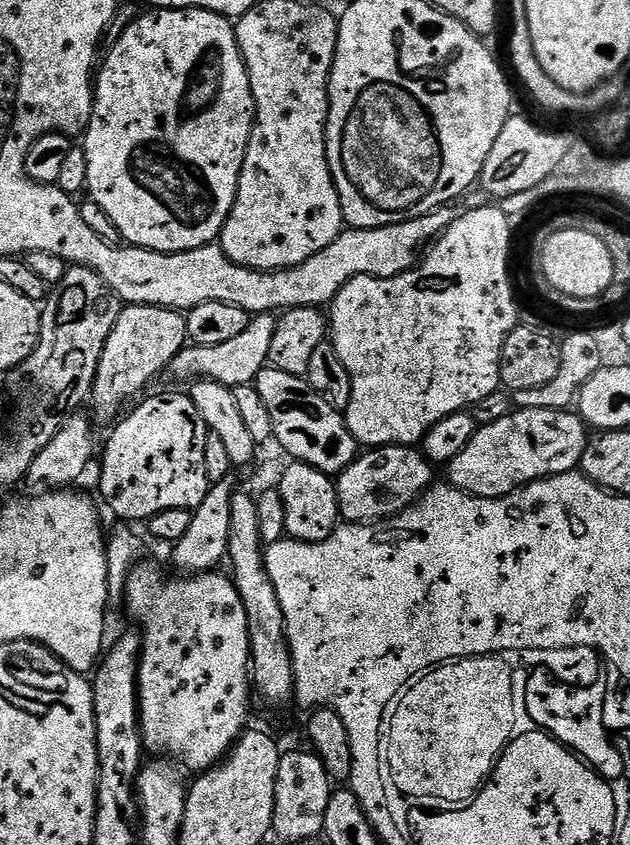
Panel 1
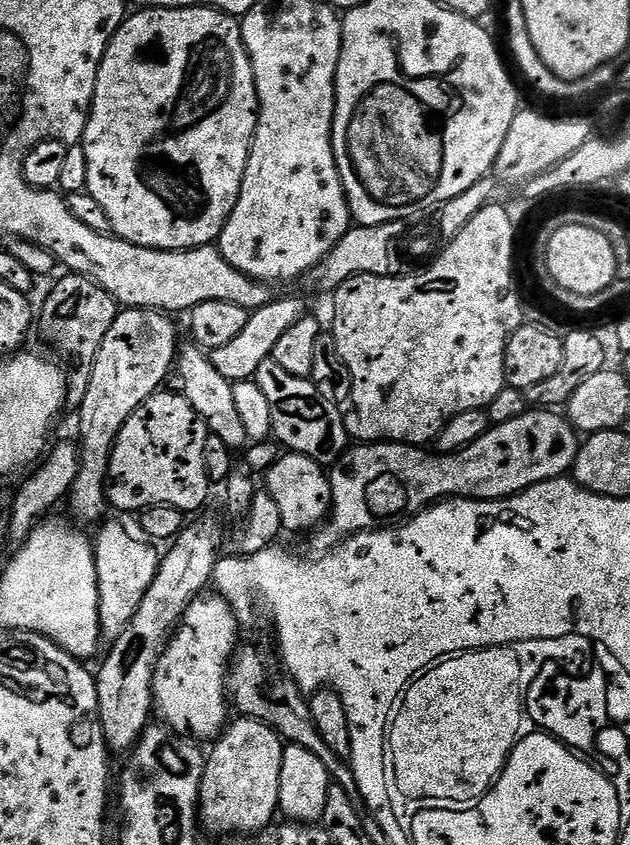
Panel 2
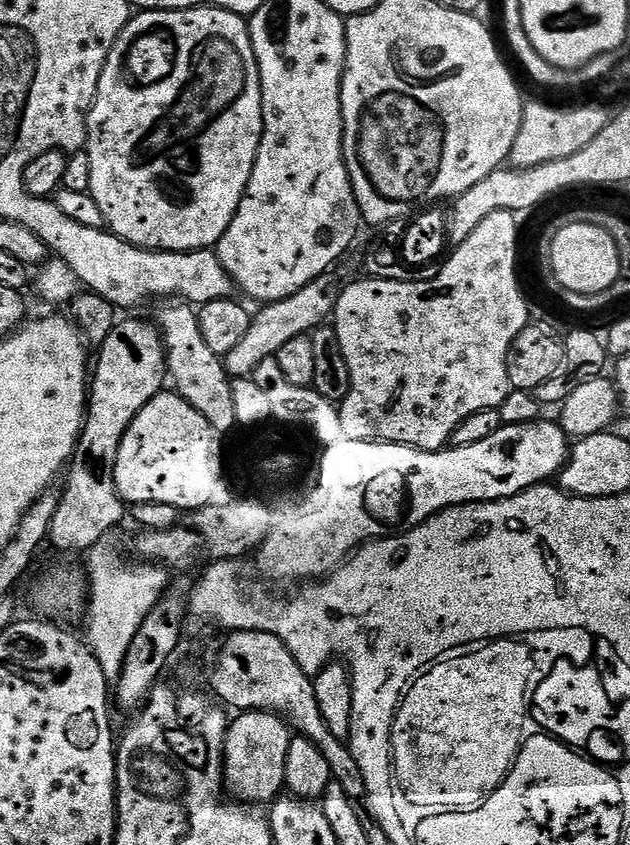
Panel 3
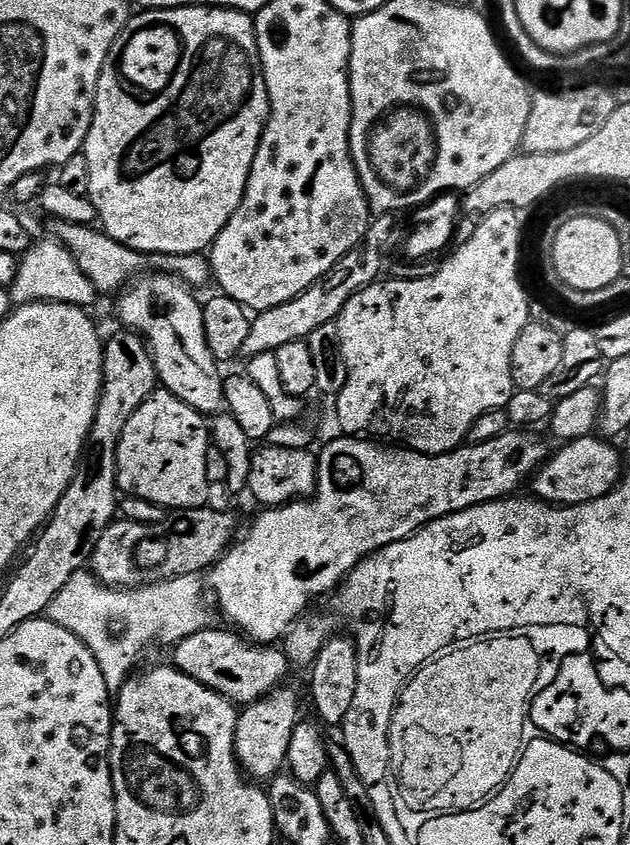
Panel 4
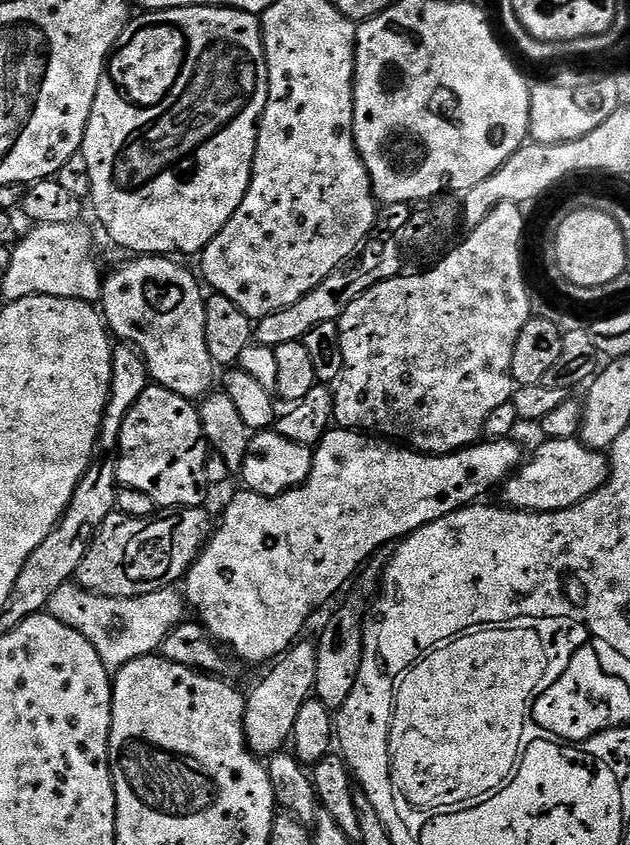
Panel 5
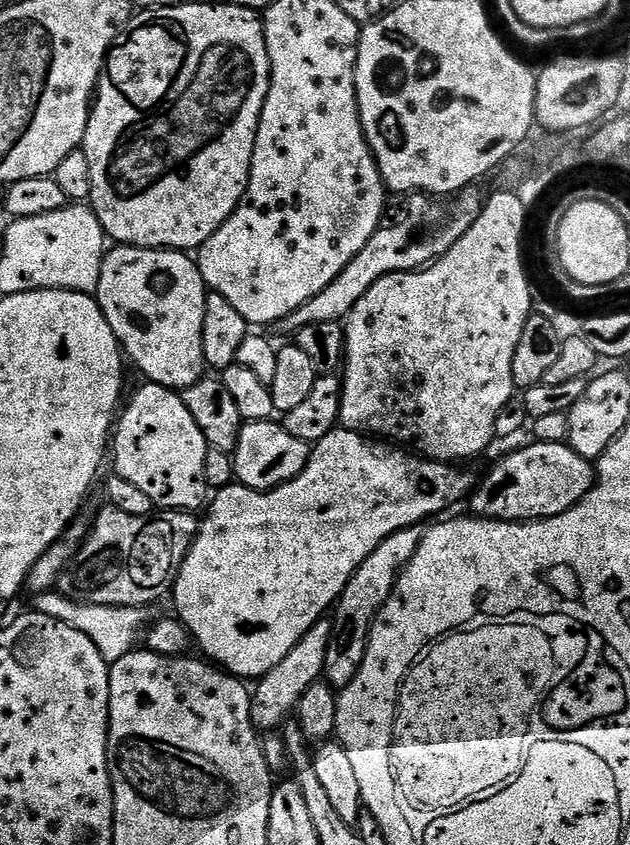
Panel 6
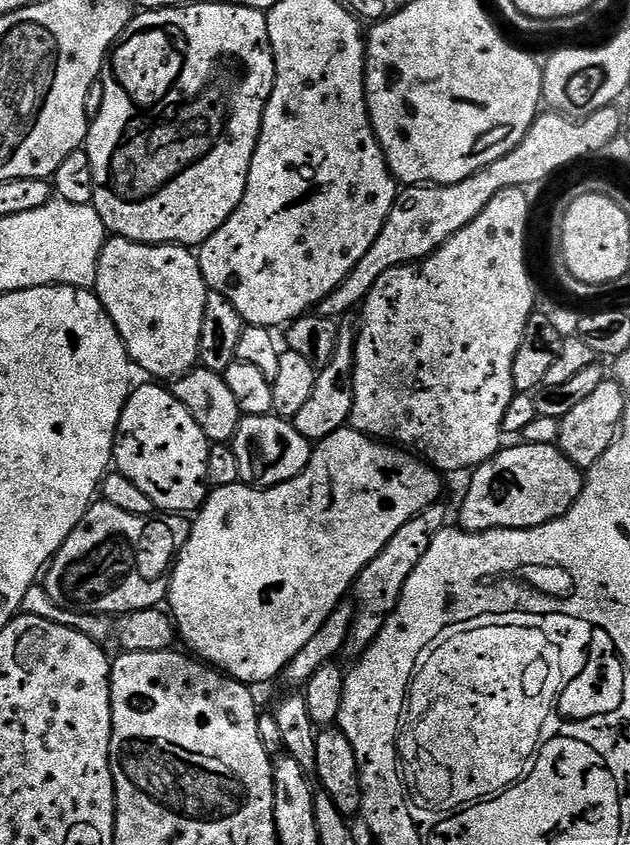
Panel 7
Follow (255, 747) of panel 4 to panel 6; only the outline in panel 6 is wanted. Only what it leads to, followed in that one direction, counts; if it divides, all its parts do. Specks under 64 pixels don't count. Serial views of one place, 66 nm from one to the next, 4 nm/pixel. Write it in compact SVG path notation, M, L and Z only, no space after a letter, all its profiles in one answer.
M328 622L316 624L307 636L300 639L298 646L294 646L294 650L290 650L290 654L278 662L278 666L274 666L274 670L259 677L257 684L260 685L252 692L252 723L257 729L279 729L291 717L288 715L291 712L293 715L299 709L302 694L306 694L306 690L310 690L310 686L323 677L333 629L333 625Z

